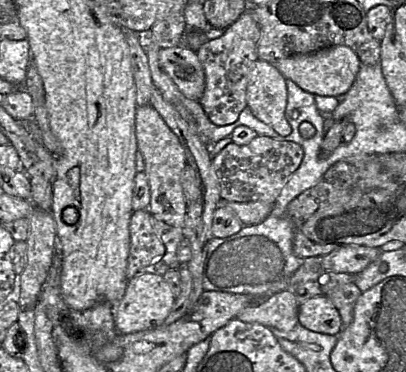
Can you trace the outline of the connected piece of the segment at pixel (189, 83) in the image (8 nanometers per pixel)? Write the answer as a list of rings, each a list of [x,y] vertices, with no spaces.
[[[179,45],[160,49],[158,61],[186,98],[200,100],[205,89],[205,73],[196,51]]]

